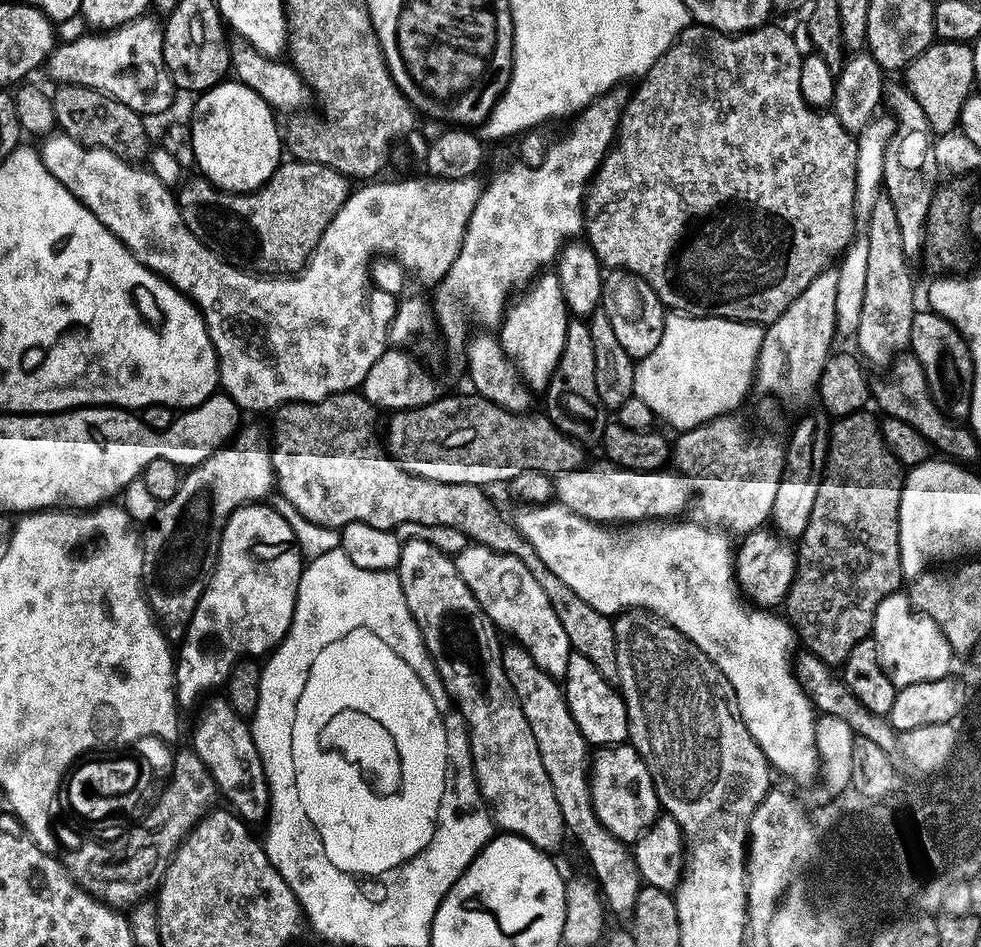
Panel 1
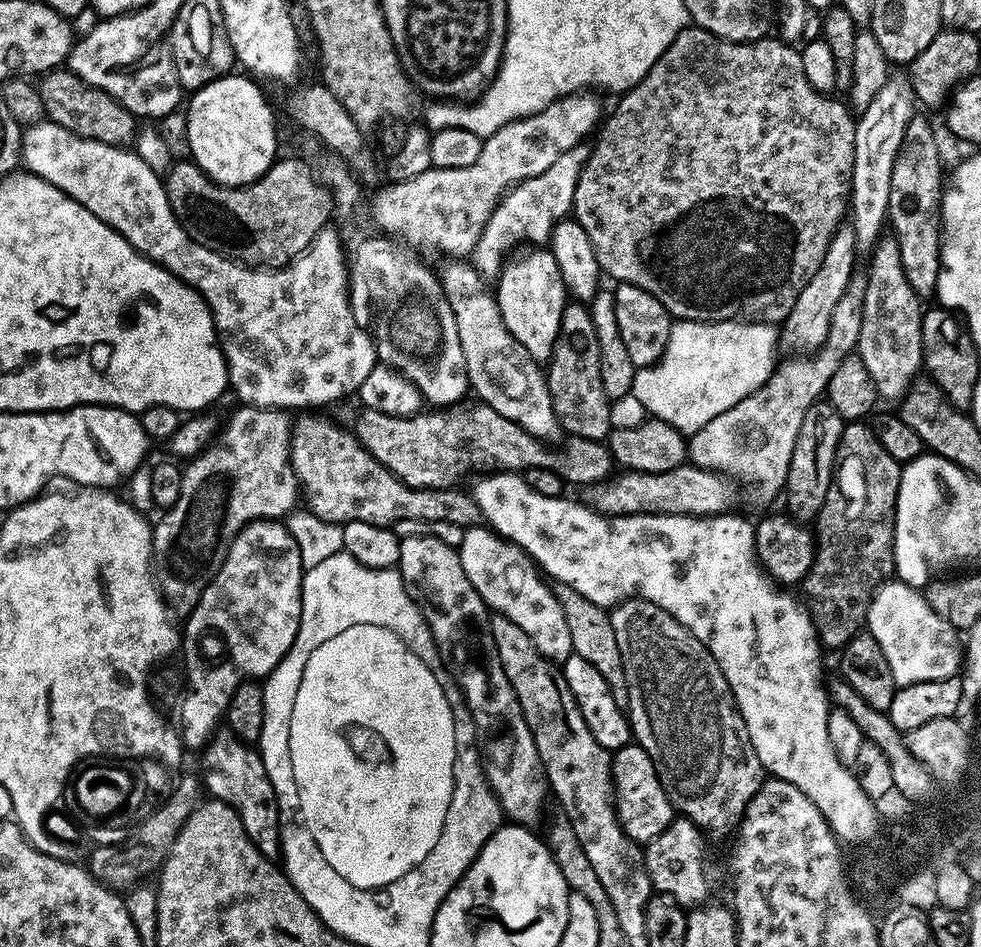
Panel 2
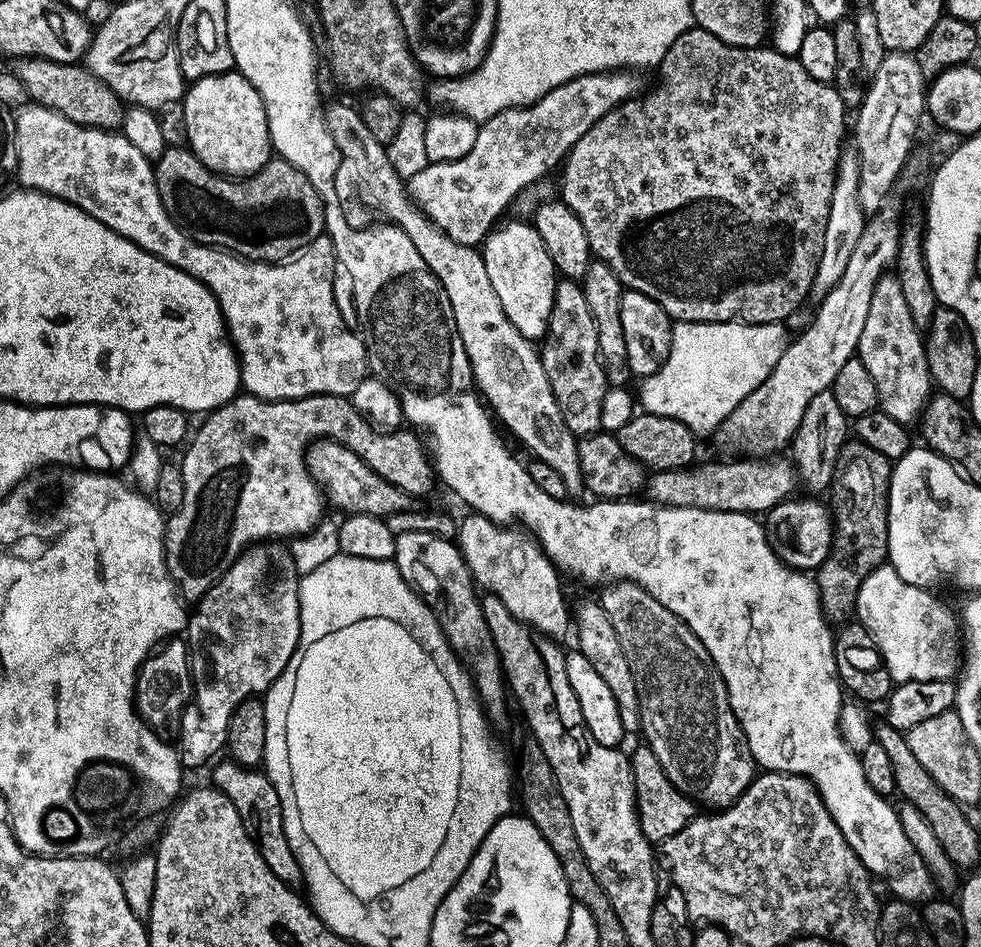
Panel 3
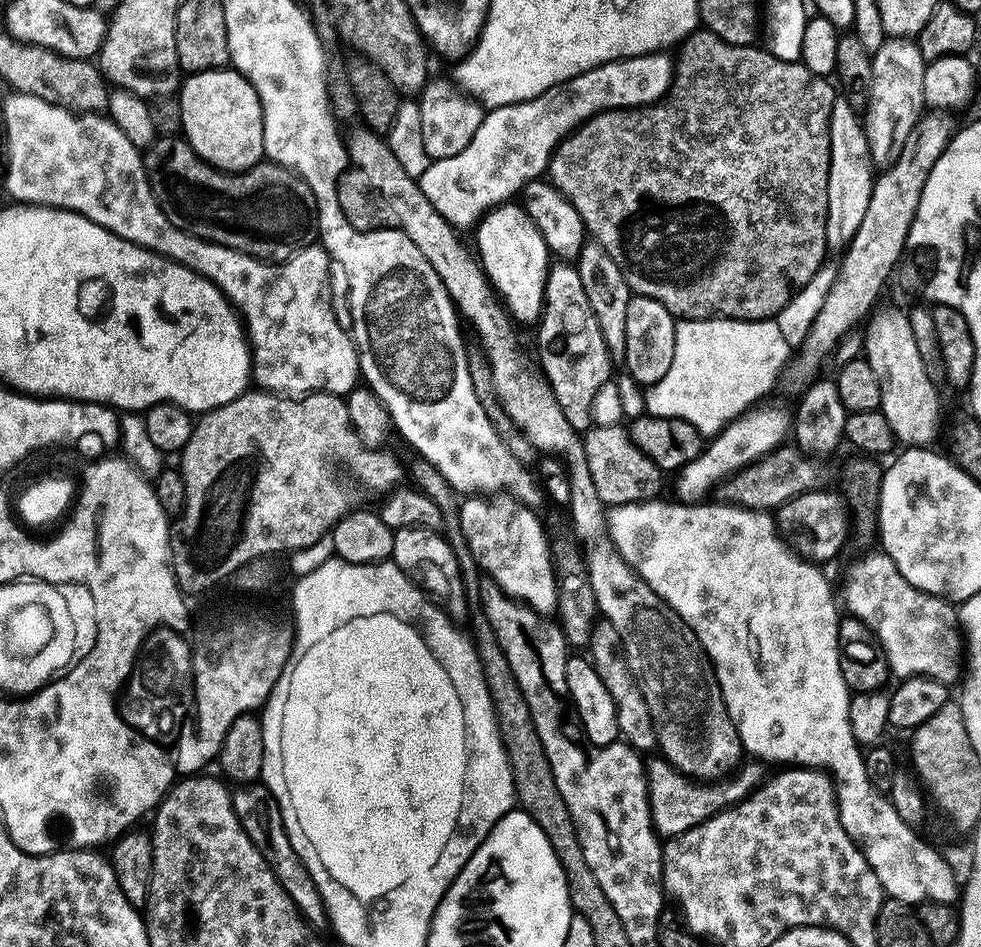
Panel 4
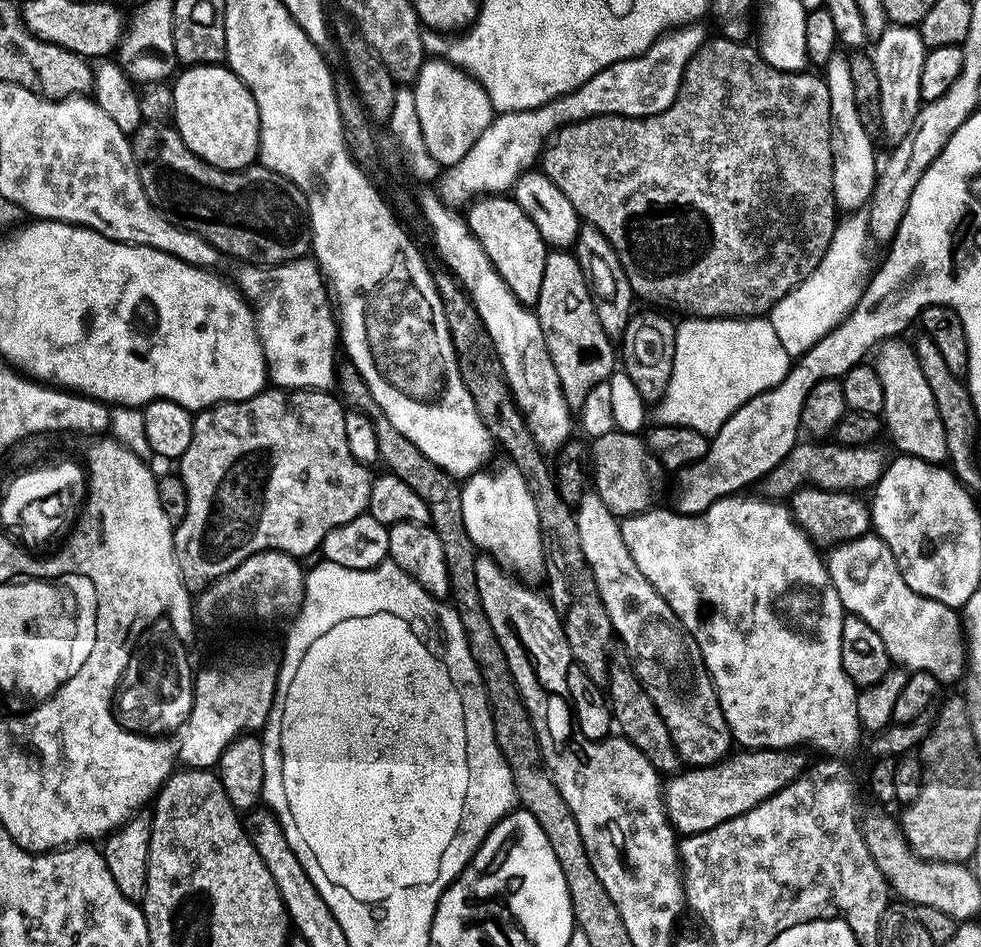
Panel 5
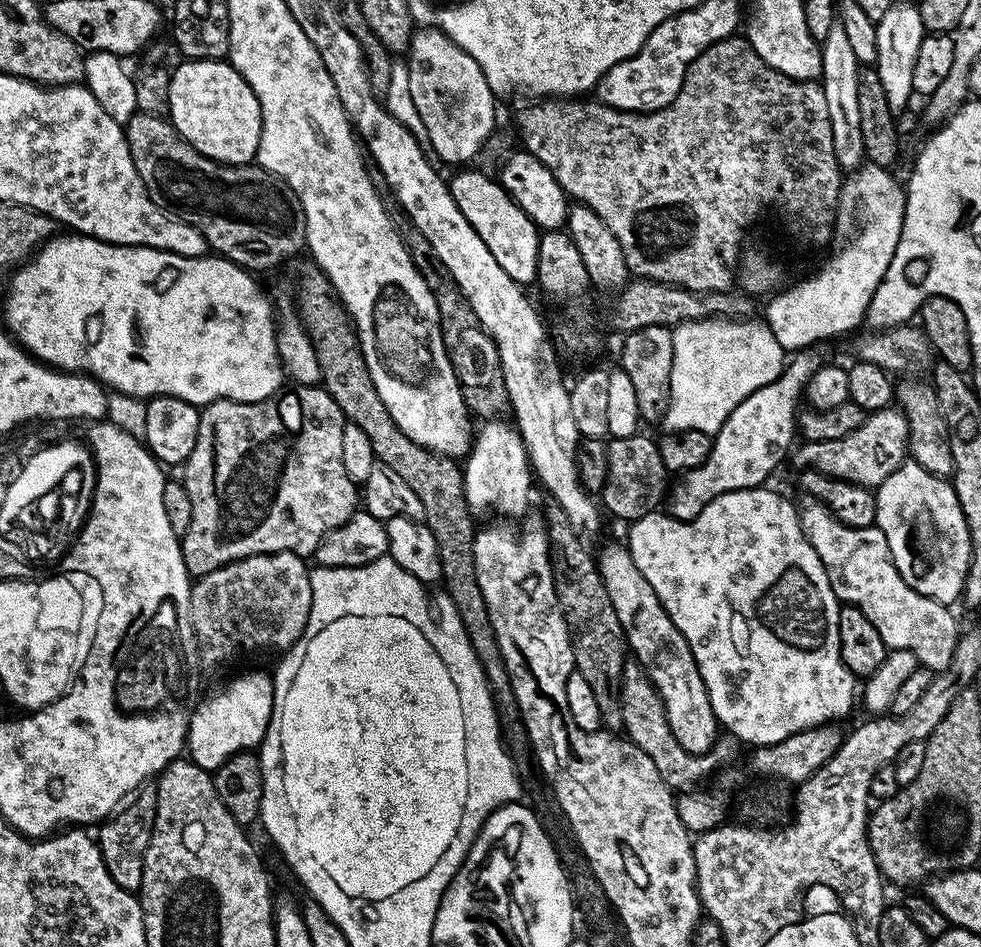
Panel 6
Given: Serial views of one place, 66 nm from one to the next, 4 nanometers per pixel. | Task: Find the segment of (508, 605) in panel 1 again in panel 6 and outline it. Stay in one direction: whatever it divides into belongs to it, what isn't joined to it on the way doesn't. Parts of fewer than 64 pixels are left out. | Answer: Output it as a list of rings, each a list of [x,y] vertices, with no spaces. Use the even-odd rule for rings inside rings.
[[[492,418],[474,436],[472,451],[462,464],[466,502],[473,513],[501,512],[501,517],[523,517],[529,511],[528,495],[534,488],[534,473],[528,462],[528,451],[519,432],[504,418]]]

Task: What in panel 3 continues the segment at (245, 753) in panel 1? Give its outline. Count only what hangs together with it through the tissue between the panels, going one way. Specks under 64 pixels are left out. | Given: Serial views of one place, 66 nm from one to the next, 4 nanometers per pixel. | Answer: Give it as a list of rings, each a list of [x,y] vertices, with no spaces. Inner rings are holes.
[[[225,762],[213,770],[211,783],[219,792],[226,794],[230,802],[234,802],[234,810],[238,810],[238,818],[242,818],[246,834],[262,854],[262,862],[266,862],[266,866],[274,870],[282,883],[299,885],[303,881],[304,871],[298,866],[298,858],[290,846],[290,838],[286,838],[282,802],[271,778],[256,768],[243,768],[241,764]]]

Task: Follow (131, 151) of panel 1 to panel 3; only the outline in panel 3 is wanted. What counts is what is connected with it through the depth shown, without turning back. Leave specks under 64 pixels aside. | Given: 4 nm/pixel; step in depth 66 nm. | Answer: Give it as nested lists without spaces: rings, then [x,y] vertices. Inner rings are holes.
[[[24,58],[17,64],[20,65],[15,65],[14,71],[22,86],[26,86],[31,103],[41,104],[62,114],[62,118],[70,118],[70,122],[78,122],[87,128],[116,130],[121,127],[126,111],[124,101],[83,63],[63,64],[53,60]]]

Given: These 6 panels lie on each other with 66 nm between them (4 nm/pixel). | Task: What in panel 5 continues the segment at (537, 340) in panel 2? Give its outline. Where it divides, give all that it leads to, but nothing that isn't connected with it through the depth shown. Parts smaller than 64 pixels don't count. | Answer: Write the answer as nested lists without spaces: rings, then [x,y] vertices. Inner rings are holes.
[[[485,194],[467,205],[466,219],[468,228],[474,238],[478,238],[482,250],[486,250],[506,286],[510,286],[512,293],[524,304],[535,305],[538,290],[542,286],[546,245],[542,234],[538,234],[538,226],[534,226],[522,206],[518,206],[508,194]]]

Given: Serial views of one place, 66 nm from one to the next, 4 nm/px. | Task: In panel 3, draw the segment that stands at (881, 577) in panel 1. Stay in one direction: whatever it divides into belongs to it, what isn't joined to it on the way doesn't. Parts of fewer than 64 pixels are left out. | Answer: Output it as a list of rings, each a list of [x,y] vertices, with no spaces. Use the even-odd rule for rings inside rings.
[[[857,439],[845,443],[840,450],[830,489],[832,549],[814,573],[820,605],[829,621],[844,622],[855,613],[862,582],[873,568],[879,568],[888,559],[888,487],[892,465],[893,461]]]

